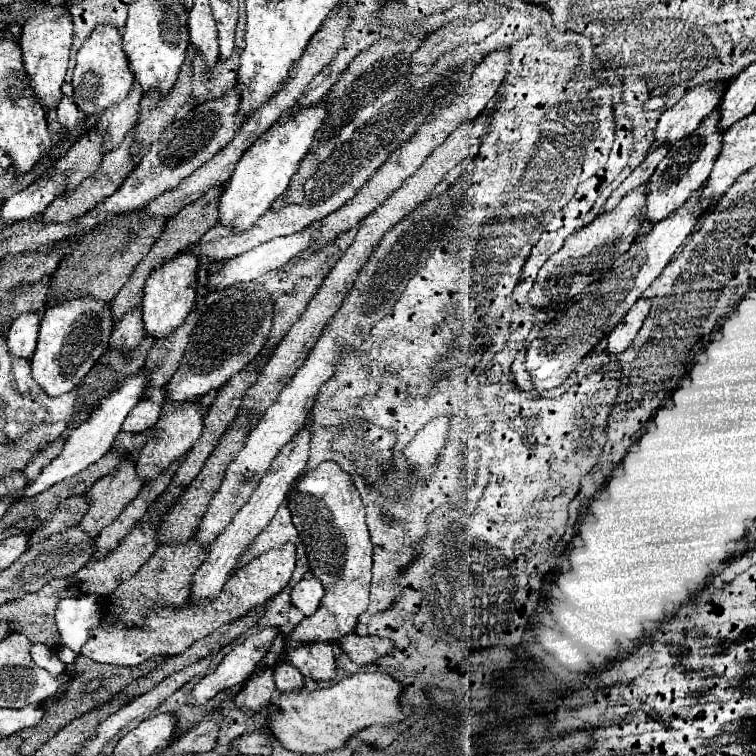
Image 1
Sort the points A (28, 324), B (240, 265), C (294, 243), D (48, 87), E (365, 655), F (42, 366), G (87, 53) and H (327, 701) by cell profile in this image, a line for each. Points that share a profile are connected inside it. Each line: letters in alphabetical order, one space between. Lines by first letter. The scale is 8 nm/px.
A
B C
D
E
F
G
H

